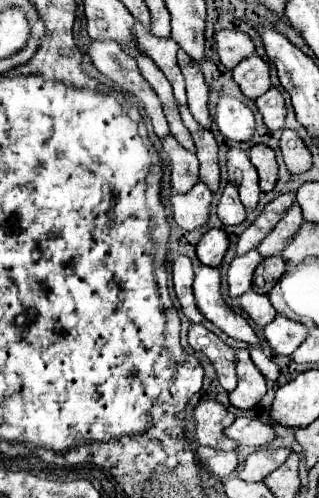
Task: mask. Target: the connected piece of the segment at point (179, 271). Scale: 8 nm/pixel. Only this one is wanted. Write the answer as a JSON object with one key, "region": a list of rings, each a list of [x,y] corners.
{"region":[[[180,255],[174,265],[172,265],[172,277],[174,277],[174,291],[176,297],[182,305],[184,315],[192,321],[192,323],[202,323],[206,327],[212,327],[212,323],[200,313],[200,309],[196,307],[194,301],[194,293],[192,293],[192,281],[194,281],[194,269],[188,257]]]}

